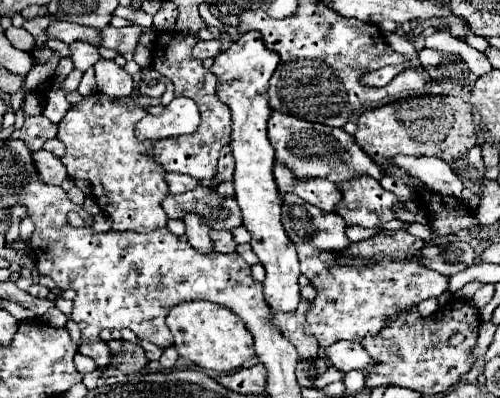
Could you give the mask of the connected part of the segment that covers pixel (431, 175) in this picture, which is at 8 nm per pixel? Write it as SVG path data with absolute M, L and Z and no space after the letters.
M400 156L394 158L394 162L398 166L402 166L406 170L406 174L410 176L418 176L418 180L430 188L430 190L440 190L446 196L454 196L460 198L464 186L458 180L458 176L452 172L452 168L442 162L440 158L428 158L428 156Z

